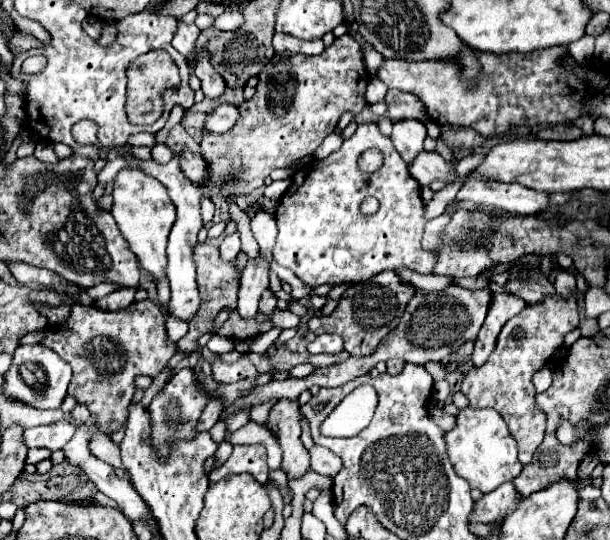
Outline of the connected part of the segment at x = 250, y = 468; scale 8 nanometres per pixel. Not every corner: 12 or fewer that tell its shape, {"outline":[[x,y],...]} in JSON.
{"outline":[[263,444],[235,446],[229,460],[213,470],[211,482],[229,474],[269,480]]}

